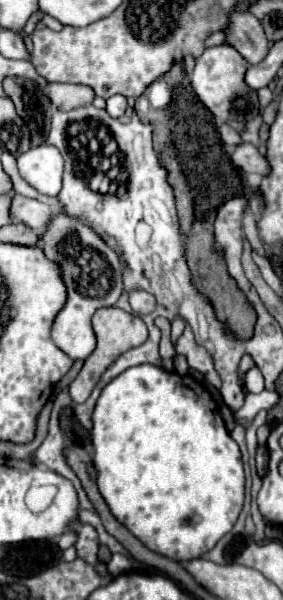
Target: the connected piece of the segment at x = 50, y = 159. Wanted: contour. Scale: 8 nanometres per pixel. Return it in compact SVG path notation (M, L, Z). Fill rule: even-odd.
M43 144L23 152L17 160L21 176L41 194L57 196L61 192L63 156L55 146Z

